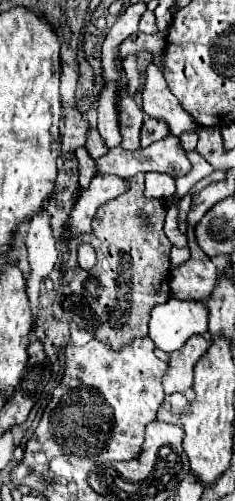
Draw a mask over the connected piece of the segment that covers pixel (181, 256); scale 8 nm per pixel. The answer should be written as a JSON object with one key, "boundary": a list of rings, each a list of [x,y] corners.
{"boundary":[[[173,247],[173,249],[171,249],[171,255],[169,255],[169,263],[171,263],[169,267],[175,269],[175,267],[183,265],[187,259],[189,259],[189,249],[187,249],[187,247],[183,247],[183,249]]]}

